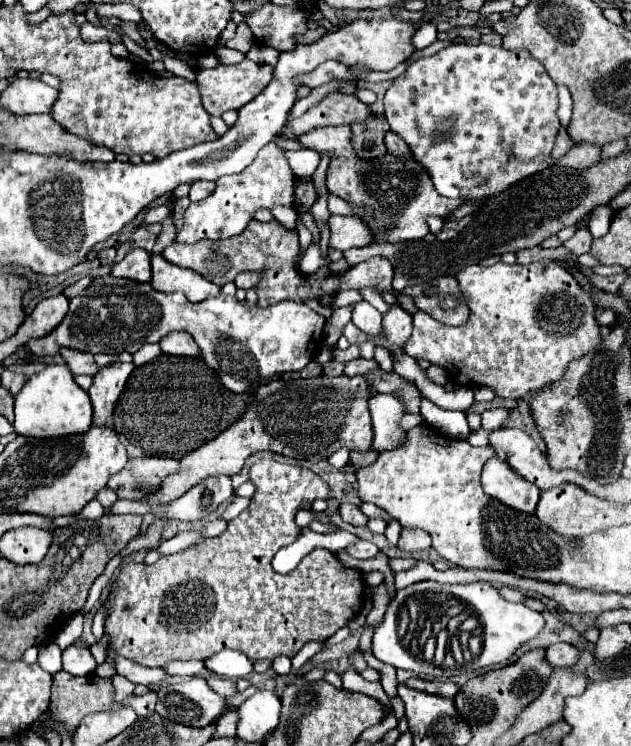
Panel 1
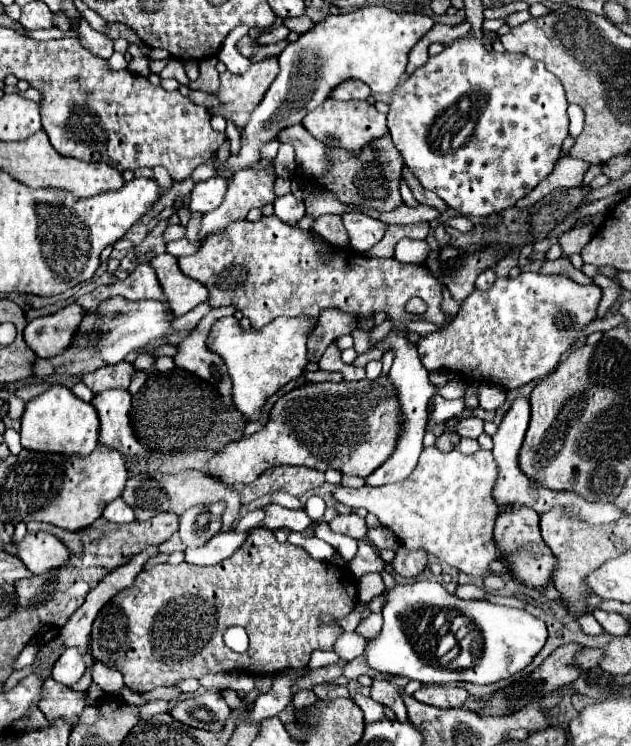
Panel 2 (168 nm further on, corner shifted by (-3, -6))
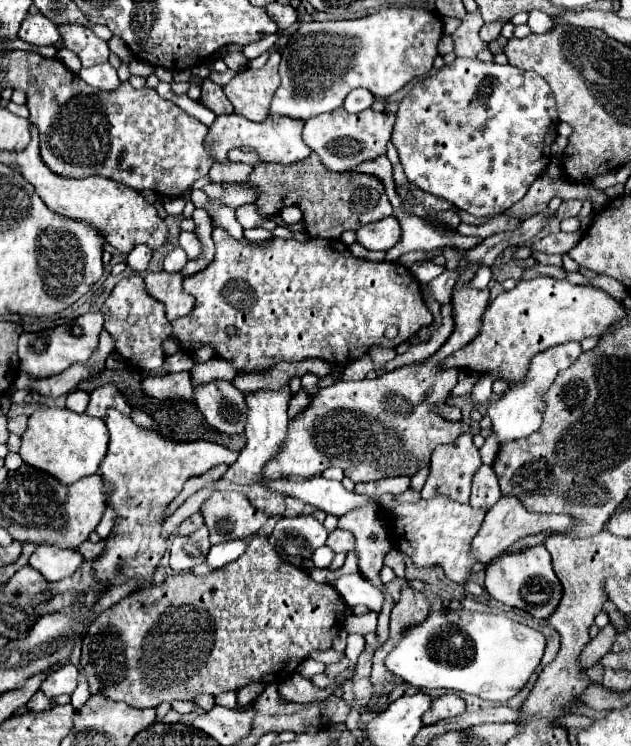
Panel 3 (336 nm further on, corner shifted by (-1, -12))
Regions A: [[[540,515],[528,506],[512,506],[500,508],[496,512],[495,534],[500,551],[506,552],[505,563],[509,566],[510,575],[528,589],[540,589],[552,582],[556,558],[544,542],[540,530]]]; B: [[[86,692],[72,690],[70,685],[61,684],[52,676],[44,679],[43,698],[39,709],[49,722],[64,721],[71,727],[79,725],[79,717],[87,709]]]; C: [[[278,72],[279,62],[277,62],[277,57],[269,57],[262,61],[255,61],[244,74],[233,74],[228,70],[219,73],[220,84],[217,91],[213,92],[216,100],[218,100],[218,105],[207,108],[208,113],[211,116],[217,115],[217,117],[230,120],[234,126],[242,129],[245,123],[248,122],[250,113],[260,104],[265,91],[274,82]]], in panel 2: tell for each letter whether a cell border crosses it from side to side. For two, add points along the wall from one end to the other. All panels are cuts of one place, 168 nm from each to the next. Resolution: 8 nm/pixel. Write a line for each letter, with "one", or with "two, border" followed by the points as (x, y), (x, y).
A: one
B: one
C: one

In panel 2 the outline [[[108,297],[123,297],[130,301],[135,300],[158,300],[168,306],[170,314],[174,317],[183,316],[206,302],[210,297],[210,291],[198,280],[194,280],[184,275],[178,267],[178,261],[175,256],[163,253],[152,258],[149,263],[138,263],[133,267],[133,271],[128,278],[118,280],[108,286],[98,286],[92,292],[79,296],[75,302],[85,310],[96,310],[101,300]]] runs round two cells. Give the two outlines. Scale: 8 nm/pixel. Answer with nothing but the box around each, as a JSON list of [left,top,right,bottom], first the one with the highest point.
[[149,253,210,316],[75,263,167,310]]

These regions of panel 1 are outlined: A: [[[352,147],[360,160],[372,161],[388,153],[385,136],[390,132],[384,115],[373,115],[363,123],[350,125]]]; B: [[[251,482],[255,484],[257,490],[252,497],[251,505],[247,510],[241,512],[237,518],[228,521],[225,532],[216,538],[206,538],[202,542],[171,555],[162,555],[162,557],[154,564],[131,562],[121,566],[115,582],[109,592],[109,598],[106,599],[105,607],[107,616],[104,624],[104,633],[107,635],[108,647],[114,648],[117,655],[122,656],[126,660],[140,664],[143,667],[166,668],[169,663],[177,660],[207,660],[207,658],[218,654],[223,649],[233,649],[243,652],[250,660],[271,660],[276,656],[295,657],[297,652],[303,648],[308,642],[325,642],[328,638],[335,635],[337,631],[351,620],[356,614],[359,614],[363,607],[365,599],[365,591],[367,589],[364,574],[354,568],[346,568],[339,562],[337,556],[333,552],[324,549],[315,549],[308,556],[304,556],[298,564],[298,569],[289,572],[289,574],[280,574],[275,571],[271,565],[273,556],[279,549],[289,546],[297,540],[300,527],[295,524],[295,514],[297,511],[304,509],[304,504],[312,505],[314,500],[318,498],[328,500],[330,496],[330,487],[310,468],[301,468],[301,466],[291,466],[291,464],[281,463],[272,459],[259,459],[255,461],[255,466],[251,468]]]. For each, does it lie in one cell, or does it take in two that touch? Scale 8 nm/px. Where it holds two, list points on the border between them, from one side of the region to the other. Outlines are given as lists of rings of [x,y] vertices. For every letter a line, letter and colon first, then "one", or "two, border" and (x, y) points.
A: one
B: one

